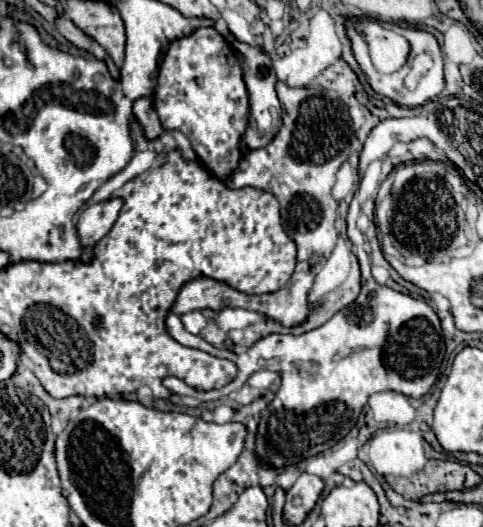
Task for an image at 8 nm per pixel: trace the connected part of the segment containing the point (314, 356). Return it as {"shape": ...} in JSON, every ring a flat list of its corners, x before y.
{"shape":[[353,201,349,205,349,213,347,213,347,235,349,235,349,241,353,243,353,251,361,265,361,293,349,305,349,311,335,313,325,325,311,329,303,335,267,335,265,339,255,343,247,353,237,355,229,349,213,347,199,335,193,337,189,331,185,331,179,315,169,313,169,317,167,317,167,329,175,341,179,341,181,345,191,345,195,349,207,351,217,357,231,359,237,365,237,377,225,385,225,387,231,387,227,393,241,389,243,383,249,379,249,375,255,371,269,369,269,371,281,373,281,385,279,385,279,391,273,401,273,405,277,405,277,407,273,407,273,409,275,409,275,417,279,417,279,421,283,421,283,423,271,425,271,429,259,429,257,431,259,441,255,441,255,455,267,467,281,469,281,467,297,465,299,461,303,461,307,457,313,457,313,455,323,453,325,449,331,449,337,441,341,441,355,427,361,409,365,407,369,395,373,395,375,391,397,391,407,397,419,399,429,391,429,387,435,383,435,379,439,375,441,359,445,355,445,341,443,341,441,323,439,323,437,313,425,301,419,301,419,299,413,299,399,291,393,291,385,285,379,285,373,279,371,267,369,267,369,255,363,249,365,239,363,239,363,233,355,225,357,217,359,217,359,203]]}

